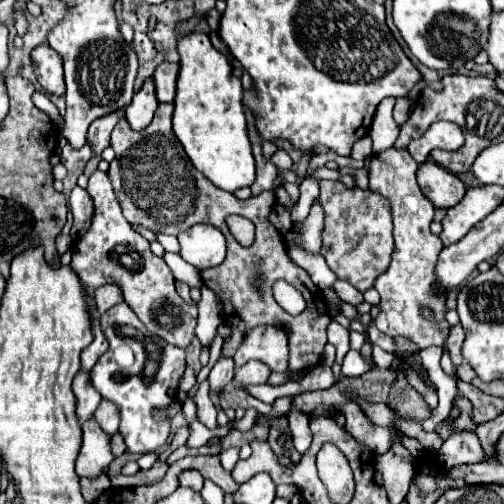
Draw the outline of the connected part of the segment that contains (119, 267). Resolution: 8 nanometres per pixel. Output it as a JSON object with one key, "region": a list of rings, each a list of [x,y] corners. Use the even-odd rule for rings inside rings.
{"region":[[[96,169],[88,179],[86,191],[94,201],[94,215],[88,231],[72,245],[72,269],[78,273],[80,281],[88,289],[116,283],[122,289],[124,301],[138,315],[138,319],[142,319],[150,333],[186,349],[194,339],[198,315],[196,307],[188,307],[180,299],[174,285],[174,275],[166,261],[154,257],[154,253],[150,251],[150,243],[124,219],[122,207],[114,195],[108,175]]]}

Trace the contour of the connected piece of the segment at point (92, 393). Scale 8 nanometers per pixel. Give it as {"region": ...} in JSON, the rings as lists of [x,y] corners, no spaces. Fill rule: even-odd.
{"region":[[[78,373],[78,375],[74,377],[72,391],[74,391],[74,395],[76,395],[76,417],[78,417],[78,423],[82,425],[82,423],[86,423],[88,419],[92,419],[94,411],[96,411],[98,405],[100,405],[100,395],[98,395],[96,389],[92,387],[88,373]]]}

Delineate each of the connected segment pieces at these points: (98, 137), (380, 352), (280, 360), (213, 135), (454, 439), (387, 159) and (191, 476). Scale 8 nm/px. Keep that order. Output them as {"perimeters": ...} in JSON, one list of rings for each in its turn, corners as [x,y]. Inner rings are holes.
{"perimeters":[[[[120,109],[118,113],[110,113],[110,117],[100,117],[98,121],[94,121],[94,123],[90,125],[90,129],[88,129],[88,141],[92,143],[94,153],[100,155],[100,151],[102,151],[104,147],[108,147],[108,143],[110,143],[110,133],[112,133],[114,125],[116,125],[124,115],[126,115],[126,111]]],[[[372,343],[372,359],[374,359],[374,363],[378,367],[390,367],[392,361],[396,359],[396,355],[394,353],[388,353],[388,351],[384,351],[384,349],[380,349],[378,345]]],[[[258,327],[246,333],[240,349],[234,355],[234,365],[240,369],[250,359],[266,363],[272,371],[288,369],[288,339],[282,329]]],[[[194,31],[188,33],[178,41],[178,55],[180,55],[180,73],[176,81],[176,99],[174,99],[174,133],[182,143],[186,155],[194,163],[194,167],[204,173],[216,187],[224,191],[236,191],[240,187],[250,187],[254,183],[254,157],[246,133],[246,117],[242,105],[242,83],[234,77],[232,65],[228,59],[214,49],[206,33]]],[[[452,433],[444,445],[442,445],[442,465],[458,465],[458,463],[486,463],[486,457],[482,457],[482,445],[474,433]]],[[[386,149],[372,157],[370,161],[370,189],[390,201],[392,221],[394,221],[394,239],[396,247],[392,253],[392,261],[384,273],[374,281],[374,289],[380,293],[380,315],[374,319],[376,327],[390,335],[410,337],[418,349],[430,345],[442,345],[448,337],[448,323],[444,319],[444,295],[434,293],[434,265],[438,261],[438,253],[442,251],[440,237],[430,233],[430,223],[434,219],[434,205],[422,195],[416,183],[418,163],[410,157],[406,149]],[[420,305],[426,305],[434,311],[436,321],[432,323],[420,315]]],[[[186,470],[179,475],[179,484],[200,492],[204,484],[204,478],[197,470]]]]}

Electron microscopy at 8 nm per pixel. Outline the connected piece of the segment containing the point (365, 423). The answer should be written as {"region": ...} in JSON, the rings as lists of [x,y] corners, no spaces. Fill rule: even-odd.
{"region":[[[348,403],[344,407],[336,407],[336,411],[346,415],[346,431],[362,445],[366,447],[370,453],[374,455],[382,455],[386,453],[386,449],[390,449],[392,445],[392,431],[388,427],[378,427],[374,425],[364,413],[362,409],[358,409],[356,403]]]}

